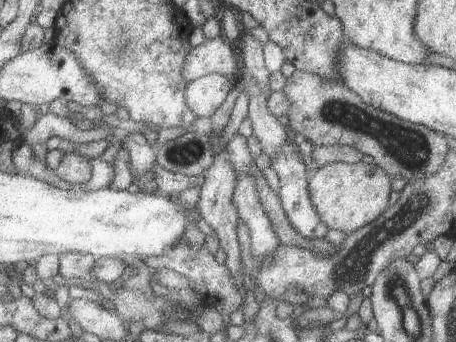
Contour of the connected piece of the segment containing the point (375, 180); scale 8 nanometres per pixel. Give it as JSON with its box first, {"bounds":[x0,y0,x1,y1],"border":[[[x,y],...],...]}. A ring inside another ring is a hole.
{"bounds":[308,162,391,235],"border":[[[335,162],[324,165],[312,172],[308,178],[308,192],[319,219],[329,228],[343,231],[346,235],[374,222],[389,207],[391,178],[375,163],[346,164]]]}

